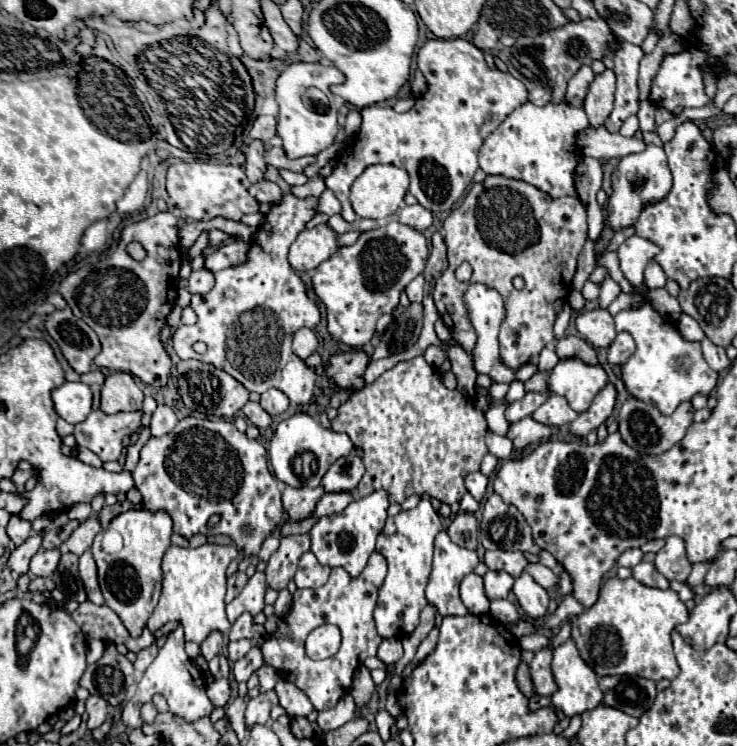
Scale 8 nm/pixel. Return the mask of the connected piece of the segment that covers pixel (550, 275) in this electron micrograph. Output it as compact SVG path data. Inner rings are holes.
M488 176L482 184L472 184L472 188L468 190L468 194L460 202L460 206L456 206L450 212L450 216L444 220L444 240L448 246L450 268L436 280L436 286L432 290L434 304L436 304L444 324L452 332L452 340L456 340L468 354L472 352L472 348L476 344L476 334L468 320L466 306L462 300L464 290L460 290L460 280L456 280L456 276L454 276L454 270L462 262L468 262L474 270L470 282L482 282L490 288L496 288L504 298L508 314L506 314L506 320L502 322L498 340L500 340L500 356L506 362L506 366L510 366L512 370L518 370L530 358L536 358L540 354L540 350L554 340L552 326L554 326L554 320L556 320L558 312L562 310L562 304L566 302L570 286L572 286L570 284L572 280L566 280L566 274L572 272L572 276L574 276L578 252L582 250L582 246L588 238L586 232L588 232L586 210L576 196L562 196L562 198L552 200L540 188L536 188L528 182L522 182L522 180L506 178L506 176ZM516 274L524 278L526 290L516 290L512 286L512 278Z

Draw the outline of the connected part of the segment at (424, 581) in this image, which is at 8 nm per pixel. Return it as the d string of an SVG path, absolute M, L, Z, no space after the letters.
M428 496L420 500L420 504L408 512L398 512L386 520L384 530L378 536L376 550L388 562L388 576L378 590L378 606L374 610L374 620L378 634L382 638L404 638L408 636L420 618L420 612L428 604L424 592L428 586L428 576L432 572L432 552L434 538L442 530L442 518L430 504Z

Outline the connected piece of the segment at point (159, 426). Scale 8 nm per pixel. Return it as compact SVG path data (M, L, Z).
M158 406L152 414L152 420L150 420L150 432L152 436L164 436L168 432L172 432L172 428L178 424L178 418L174 414L172 408L168 406Z

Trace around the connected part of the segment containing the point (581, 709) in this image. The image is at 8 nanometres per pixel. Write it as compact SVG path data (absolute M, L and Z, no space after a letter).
M568 640L562 646L554 648L552 674L554 674L554 680L558 684L558 690L552 694L552 704L554 704L554 708L562 710L568 718L580 716L580 714L584 714L584 712L588 712L588 710L602 704L604 694L598 688L598 676L592 672L590 666L584 664L584 660L580 658L580 654L576 650L576 644L572 640Z

